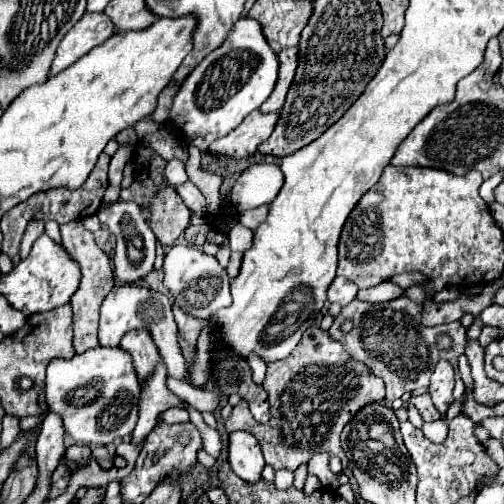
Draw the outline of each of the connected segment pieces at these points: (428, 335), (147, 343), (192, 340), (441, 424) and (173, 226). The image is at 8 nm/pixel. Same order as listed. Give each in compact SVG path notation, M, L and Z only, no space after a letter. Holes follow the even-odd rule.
M398 298L386 304L370 304L362 300L354 300L348 306L340 310L338 316L334 316L334 324L330 326L328 334L330 338L338 340L344 350L354 358L364 362L372 374L380 376L386 384L386 404L392 404L396 398L402 398L406 392L414 392L418 388L428 386L430 374L440 360L450 360L454 370L456 370L456 388L454 388L454 398L462 398L464 394L464 382L458 372L458 356L464 354L466 346L466 330L460 322L450 322L450 324L440 324L434 328L422 326L422 304L410 300L410 298ZM350 318L354 322L352 332L344 334L340 330L340 324ZM438 334L448 334L452 338L452 346L442 350L438 348L436 336Z
M128 330L124 334L124 338L120 340L120 348L128 350L132 354L134 368L138 372L138 380L144 382L152 374L152 370L160 358L156 344L152 342L152 336L148 334L148 330Z
M174 306L174 318L176 318L176 324L178 324L178 330L180 330L182 338L184 338L190 346L196 346L198 334L200 334L200 330L206 326L206 320L192 318L190 314L184 314L178 306Z
M436 420L436 422L432 422L432 424L424 424L424 426L422 426L424 436L437 444L445 441L446 430L448 430L448 426L446 426L444 420Z
M152 154L150 158L150 166L148 166L148 182L134 182L130 188L122 190L120 192L120 200L124 202L136 202L136 204L144 204L150 208L152 212L152 230L156 234L156 238L162 242L162 246L172 246L176 242L176 238L180 234L184 234L188 222L190 222L190 210L188 206L182 202L182 198L178 196L178 192L166 182L166 176L164 176L164 158L160 158L158 154Z

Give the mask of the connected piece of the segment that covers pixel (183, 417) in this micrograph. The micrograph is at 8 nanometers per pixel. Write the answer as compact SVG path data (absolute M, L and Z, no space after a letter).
M170 408L163 413L161 421L167 424L185 423L186 420L190 420L188 412L186 410L180 410L180 408Z

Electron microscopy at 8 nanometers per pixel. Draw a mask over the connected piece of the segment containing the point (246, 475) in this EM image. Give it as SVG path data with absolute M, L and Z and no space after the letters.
M244 430L230 434L228 462L232 470L238 474L238 478L242 478L248 484L260 482L262 470L266 466L258 440Z

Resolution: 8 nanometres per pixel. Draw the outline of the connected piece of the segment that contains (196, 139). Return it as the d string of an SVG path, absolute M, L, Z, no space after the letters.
M240 18L226 42L210 52L184 80L172 100L166 124L176 126L184 142L206 152L216 138L232 132L252 110L260 108L274 90L276 78L278 58L268 48L268 42L264 42L260 24L252 18Z

